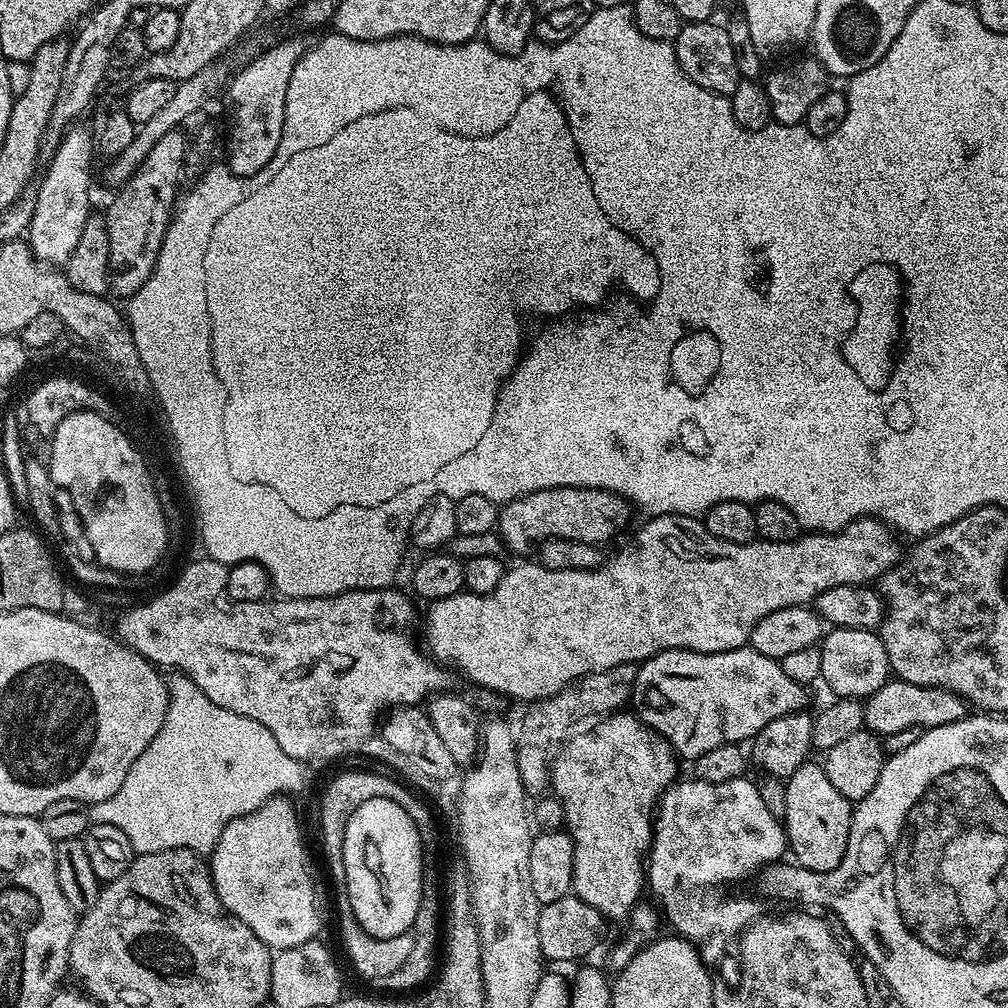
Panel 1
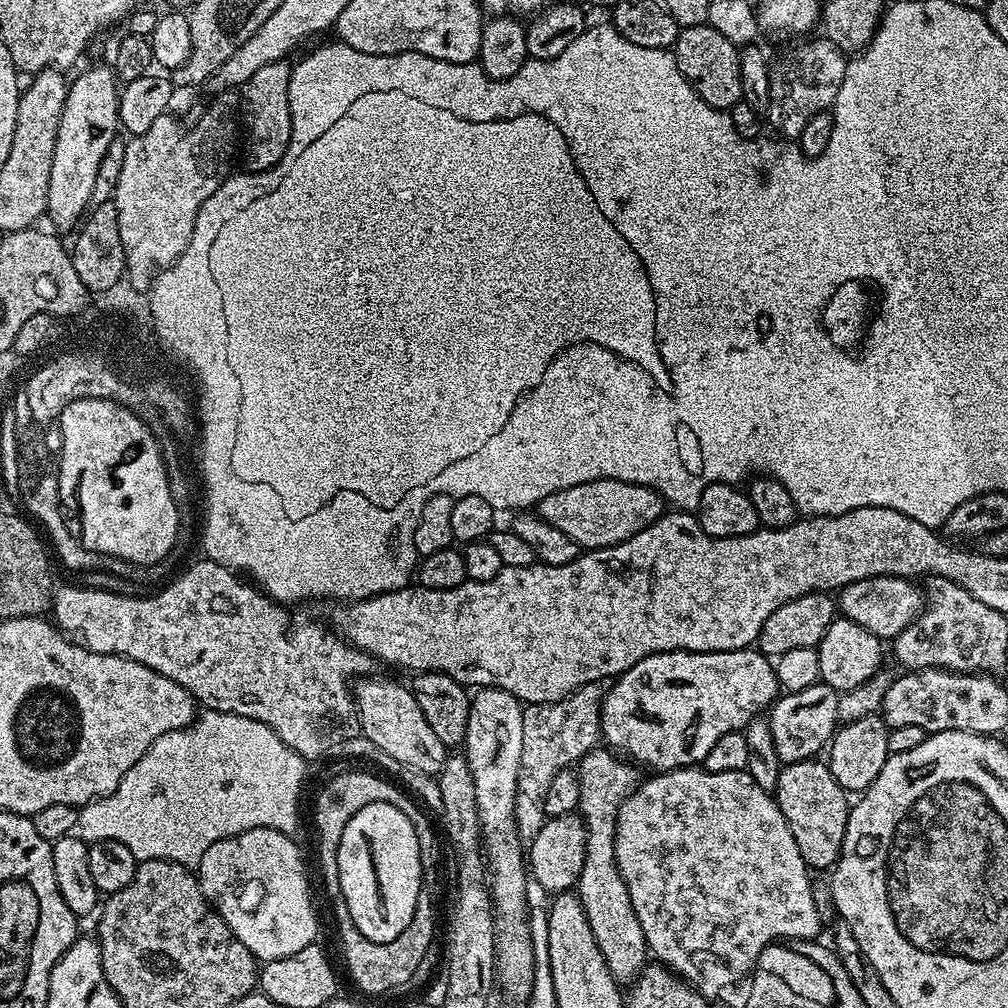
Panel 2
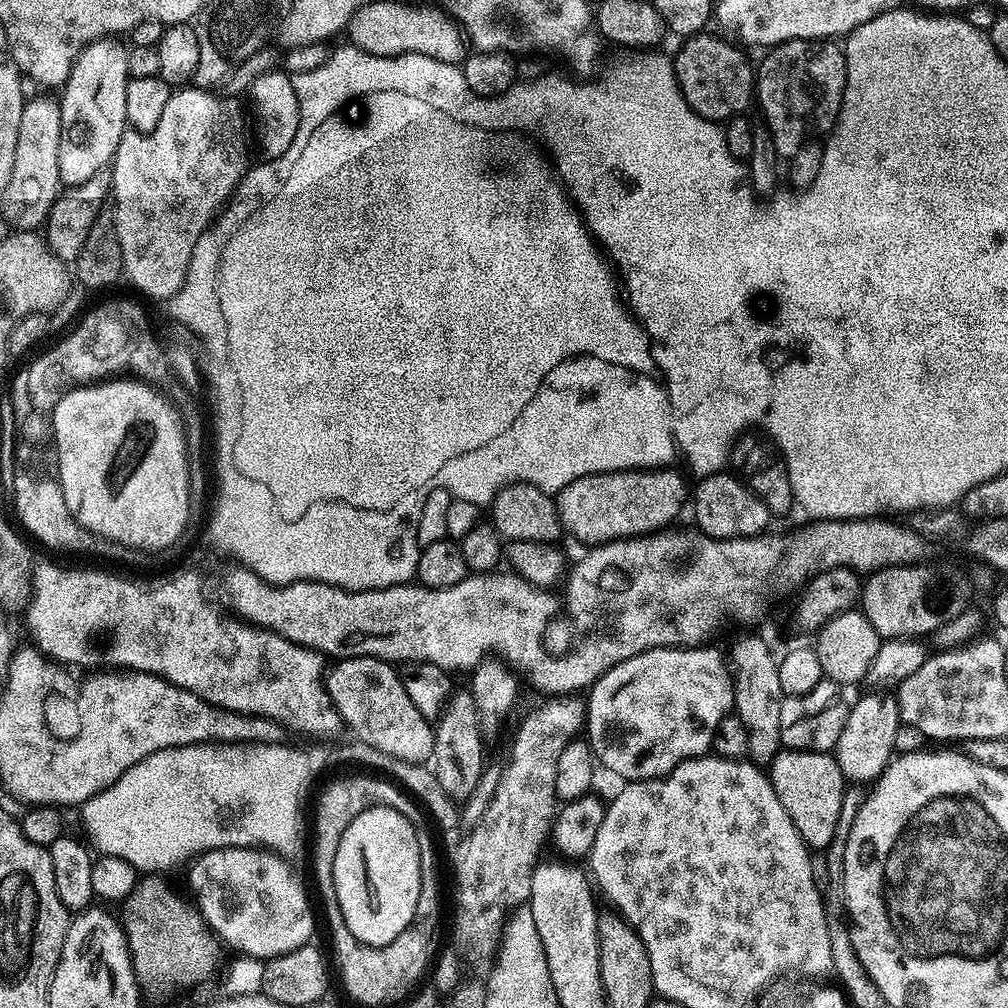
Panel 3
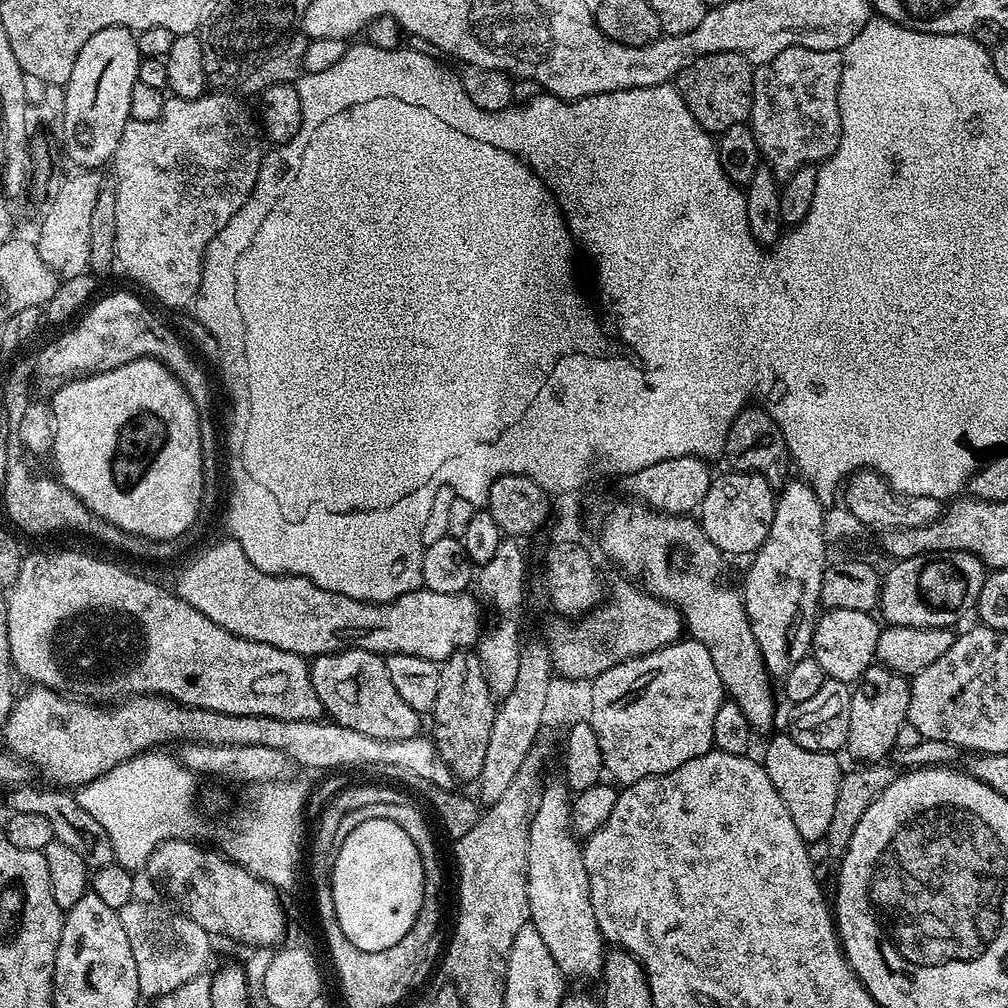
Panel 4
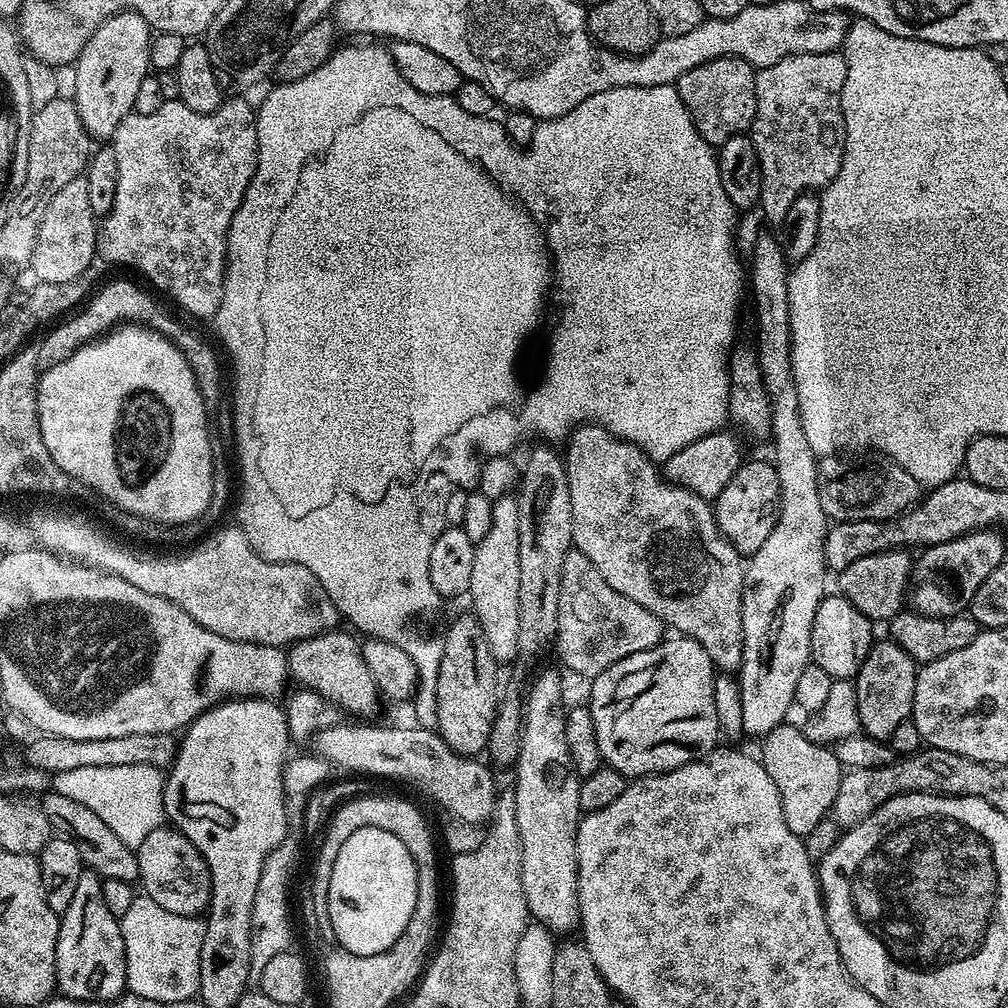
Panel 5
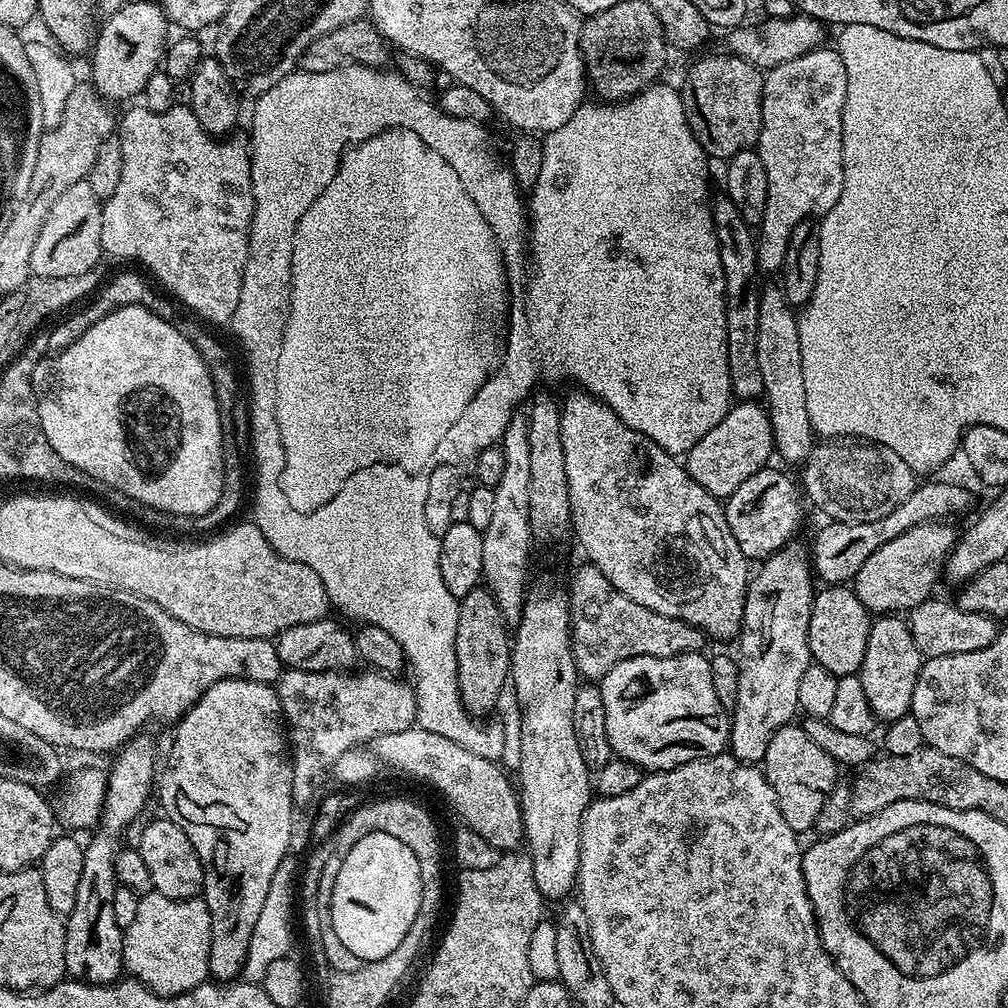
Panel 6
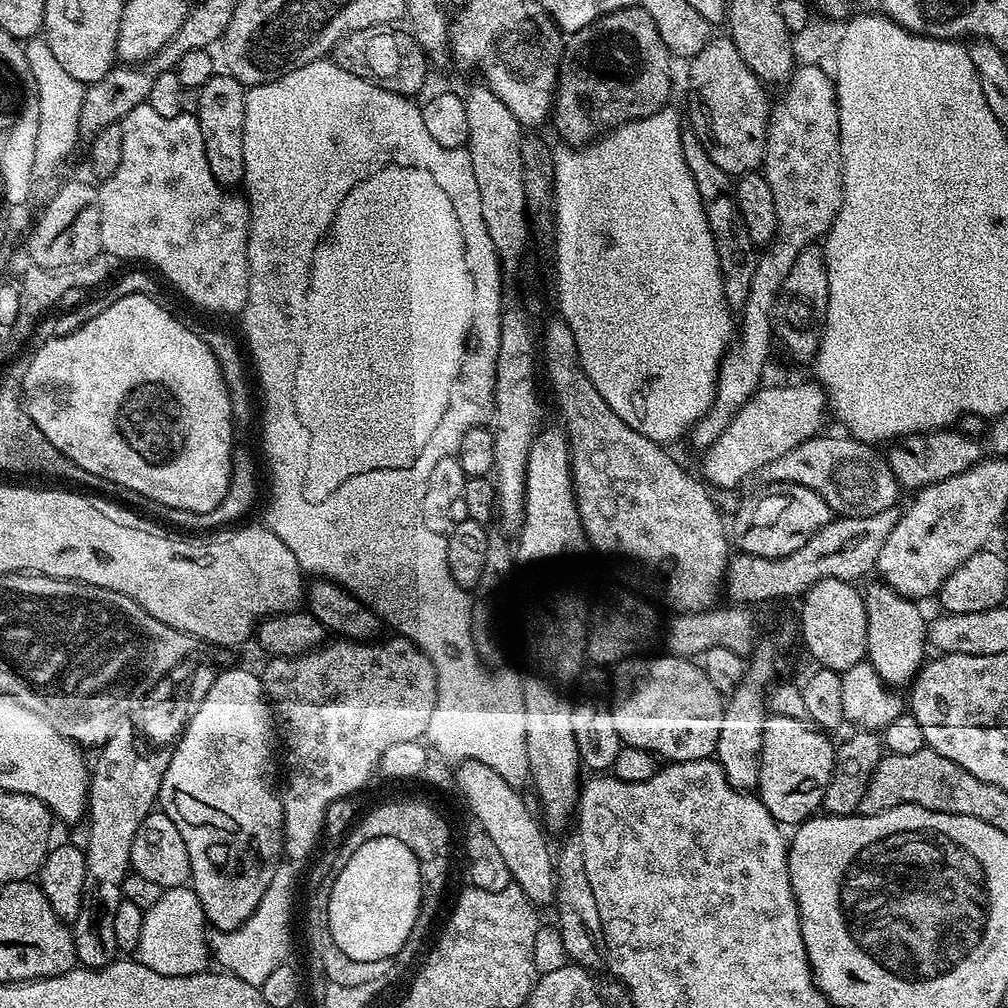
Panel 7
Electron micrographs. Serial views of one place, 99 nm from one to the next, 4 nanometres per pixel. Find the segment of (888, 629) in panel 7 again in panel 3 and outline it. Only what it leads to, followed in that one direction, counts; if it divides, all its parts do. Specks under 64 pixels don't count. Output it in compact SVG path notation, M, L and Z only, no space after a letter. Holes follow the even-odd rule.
M864 695L868 696L862 697L857 704L853 703L849 707L846 726L842 726L842 734L836 743L834 755L845 781L857 780L858 783L867 785L876 781L884 773L889 760L893 759L896 752L894 734L898 734L901 723L895 695Z

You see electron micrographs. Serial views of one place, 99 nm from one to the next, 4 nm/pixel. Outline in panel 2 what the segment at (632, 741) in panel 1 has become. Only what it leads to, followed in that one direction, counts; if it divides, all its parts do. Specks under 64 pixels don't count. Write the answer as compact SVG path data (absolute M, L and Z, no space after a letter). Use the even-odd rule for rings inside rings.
M604 746L587 752L579 761L578 771L582 786L578 812L584 817L588 842L586 863L582 866L575 891L584 906L590 930L594 930L594 942L598 942L602 958L606 958L610 974L617 984L628 986L649 963L650 953L646 934L642 934L638 914L634 914L634 906L630 902L630 890L626 890L626 882L616 865L616 819L625 798L640 787L642 776L636 773L638 768L635 763Z

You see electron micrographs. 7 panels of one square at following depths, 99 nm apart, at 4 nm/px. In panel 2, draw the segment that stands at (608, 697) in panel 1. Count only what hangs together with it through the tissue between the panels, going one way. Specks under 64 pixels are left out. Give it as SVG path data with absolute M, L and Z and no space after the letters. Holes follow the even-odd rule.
M599 683L583 684L565 700L525 707L522 718L522 766L518 766L514 806L516 830L525 841L531 842L542 830L546 819L546 793L558 770L575 765L601 743L600 706L605 693Z

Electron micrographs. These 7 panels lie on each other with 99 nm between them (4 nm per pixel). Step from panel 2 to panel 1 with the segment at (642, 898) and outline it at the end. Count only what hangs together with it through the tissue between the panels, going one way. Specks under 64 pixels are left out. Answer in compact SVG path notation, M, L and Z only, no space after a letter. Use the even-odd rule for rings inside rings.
M695 778L677 779L676 783L671 784L668 789L665 790L663 796L660 797L659 805L654 813L654 823L652 825L652 847L648 849L646 857L646 888L650 893L653 892L656 895L655 903L662 909L663 919L666 924L669 924L671 931L675 935L679 936L682 940L690 941L693 946L700 952L700 957L704 959L705 964L709 966L719 965L720 959L723 955L727 954L727 947L729 945L729 936L732 936L732 932L736 932L736 928L740 928L741 925L747 923L754 923L755 920L759 920L762 915L762 909L760 909L761 901L753 898L754 900L747 900L744 896L723 896L718 889L723 884L736 884L739 880L755 877L756 873L760 869L765 868L767 864L777 863L781 859L780 856L785 855L788 848L788 837L784 834L784 826L781 817L770 814L770 810L762 803L762 794L758 794L756 784L753 781L748 781L748 778L741 778L739 780L731 780L730 782L702 782Z

